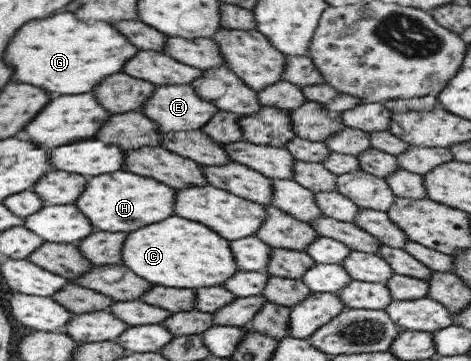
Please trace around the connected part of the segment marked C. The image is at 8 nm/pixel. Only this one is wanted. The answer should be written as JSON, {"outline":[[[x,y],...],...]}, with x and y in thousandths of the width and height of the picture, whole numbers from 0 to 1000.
{"outline":[[[365,596],[318,626],[276,643],[259,676],[259,731],[297,770],[365,798],[459,792],[501,751],[484,668],[423,615]]]}

